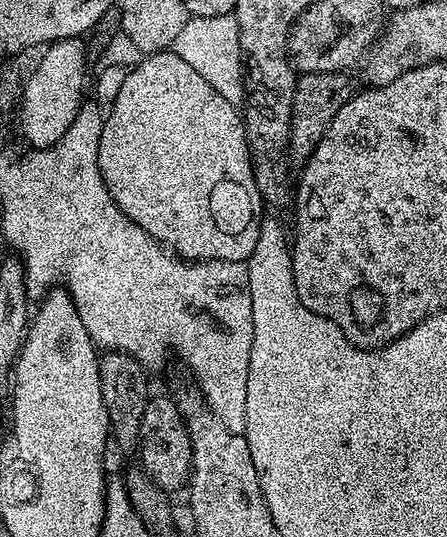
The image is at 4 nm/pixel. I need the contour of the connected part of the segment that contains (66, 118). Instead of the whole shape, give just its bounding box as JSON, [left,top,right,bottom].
[18,39,88,148]

